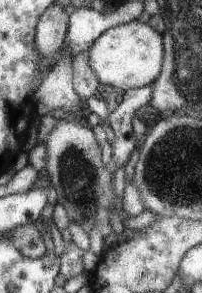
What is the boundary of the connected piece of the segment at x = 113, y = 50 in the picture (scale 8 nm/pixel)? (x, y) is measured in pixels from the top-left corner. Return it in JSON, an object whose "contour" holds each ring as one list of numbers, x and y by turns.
{"contour":[[134,20,107,29,90,48,90,67,98,76,99,83,130,91,152,84,160,76,164,65,165,46,163,34,148,23]]}

